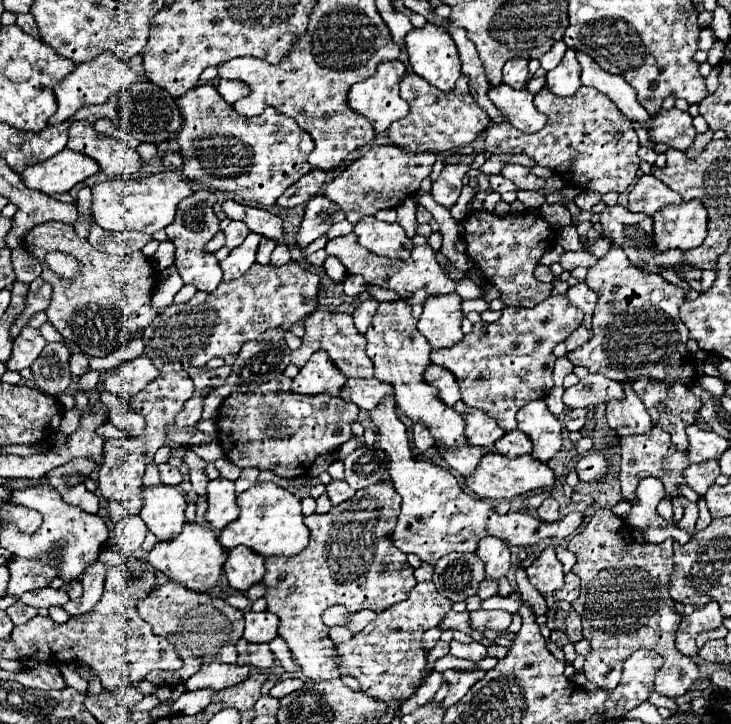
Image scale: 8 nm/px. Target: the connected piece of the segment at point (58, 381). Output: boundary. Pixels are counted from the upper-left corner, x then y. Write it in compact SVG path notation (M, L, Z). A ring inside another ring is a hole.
M48 342L42 350L42 354L32 364L34 380L40 390L44 390L50 396L62 394L70 386L70 348L62 342Z

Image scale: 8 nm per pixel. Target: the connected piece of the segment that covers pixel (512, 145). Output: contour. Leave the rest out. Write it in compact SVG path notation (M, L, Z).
M546 86L534 94L534 106L546 116L542 130L526 134L516 130L510 122L490 124L486 134L486 150L490 154L526 154L538 166L546 166L556 172L566 186L578 190L592 190L598 194L626 192L638 176L638 136L632 124L620 114L620 110L596 88L580 86L574 96L560 98Z

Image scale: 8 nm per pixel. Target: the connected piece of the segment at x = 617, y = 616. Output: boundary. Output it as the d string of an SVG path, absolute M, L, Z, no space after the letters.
M598 508L584 528L572 536L568 550L576 556L572 572L582 580L580 596L572 606L580 614L584 638L592 646L584 662L588 682L612 692L620 682L624 660L638 648L652 648L668 658L664 668L656 674L654 690L672 700L692 690L692 684L700 678L700 666L692 658L682 656L674 646L676 628L682 616L676 614L674 600L668 594L668 582L674 570L672 540L660 546L638 544L626 522L622 534L622 520L614 516L610 508Z

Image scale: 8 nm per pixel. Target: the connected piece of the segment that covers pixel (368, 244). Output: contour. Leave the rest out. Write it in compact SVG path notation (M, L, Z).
M364 216L354 226L358 244L366 250L372 250L378 256L408 260L412 252L412 240L406 236L400 224L380 222L374 216Z

